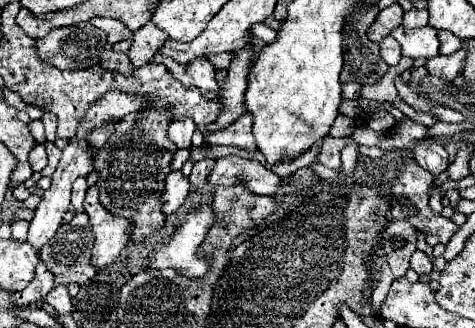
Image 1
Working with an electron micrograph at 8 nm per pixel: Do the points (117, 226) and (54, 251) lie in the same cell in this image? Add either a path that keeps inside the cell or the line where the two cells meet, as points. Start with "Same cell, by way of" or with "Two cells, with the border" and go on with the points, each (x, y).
Two cells, with the border (83, 212), (86, 212), (89, 215), (89, 220), (94, 232), (95, 241), (91, 252), (91, 260), (92, 263), (99, 270)

